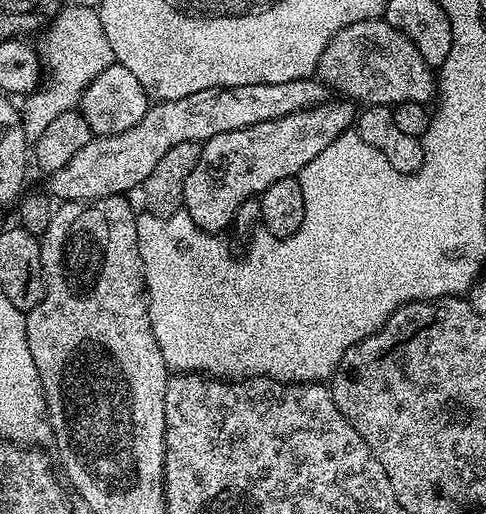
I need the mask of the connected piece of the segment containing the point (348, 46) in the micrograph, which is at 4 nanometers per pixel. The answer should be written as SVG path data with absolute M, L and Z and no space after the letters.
M366 19L357 21L348 27L342 27L329 41L329 45L321 53L317 75L328 88L340 91L340 96L348 100L360 99L363 105L394 105L396 103L422 103L430 104L437 95L437 75L426 61L417 53L412 45L400 31L387 24L386 19Z

